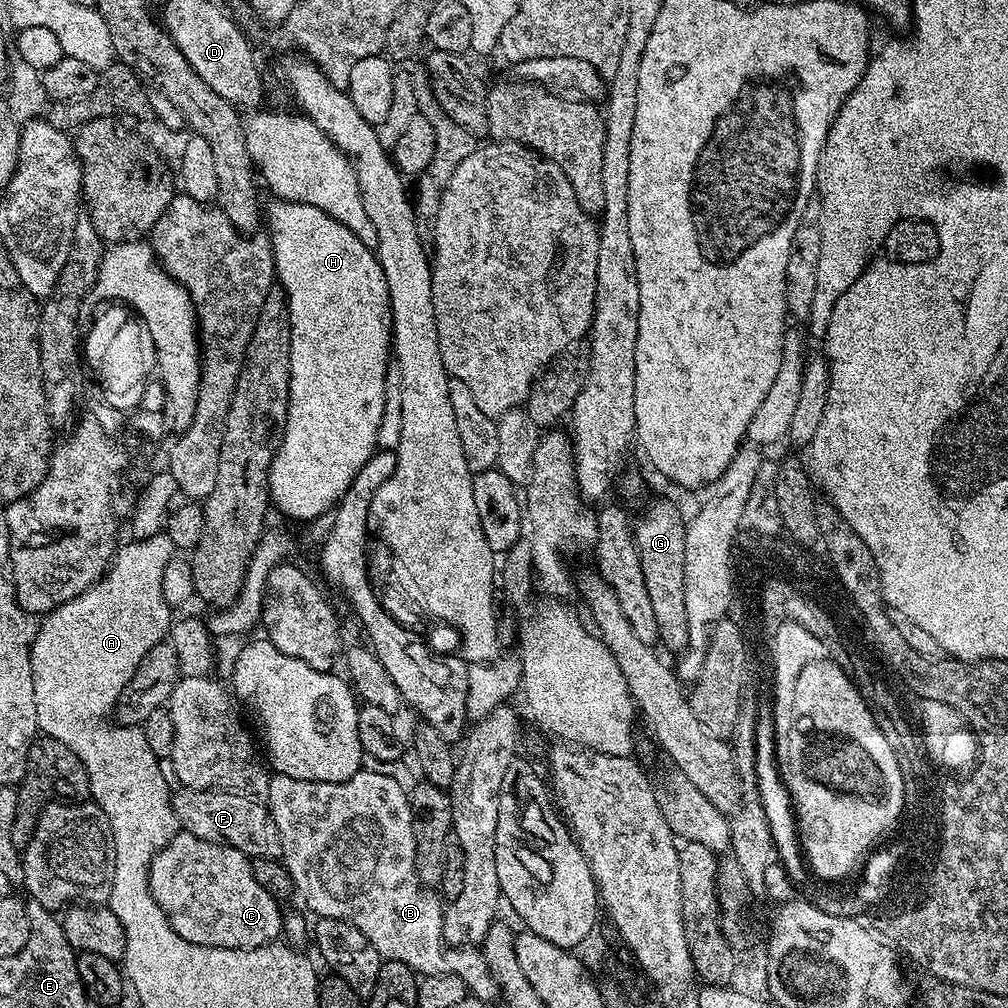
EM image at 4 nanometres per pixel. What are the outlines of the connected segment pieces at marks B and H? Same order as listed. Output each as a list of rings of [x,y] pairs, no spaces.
[[[361,770],[353,774],[348,780],[342,782],[310,782],[309,780],[299,780],[289,776],[273,775],[268,782],[268,795],[266,797],[266,807],[272,813],[274,826],[278,826],[278,834],[282,838],[282,859],[284,865],[290,870],[292,887],[304,899],[304,904],[315,915],[320,918],[334,918],[335,920],[345,920],[350,922],[378,950],[378,954],[384,960],[397,960],[406,966],[410,966],[413,972],[421,977],[433,976],[434,974],[454,974],[462,978],[465,989],[475,999],[485,1002],[495,1001],[500,994],[500,987],[496,985],[496,980],[490,974],[490,966],[486,966],[486,958],[483,951],[476,946],[458,946],[446,951],[444,942],[444,910],[445,905],[441,897],[435,891],[429,890],[421,884],[416,876],[416,855],[414,854],[414,830],[412,829],[412,811],[408,805],[409,793],[392,776],[387,776],[384,772],[367,772]]]
[[[279,198],[271,201],[273,204],[266,208],[268,229],[266,235],[272,242],[272,253],[276,263],[276,280],[285,296],[288,298],[288,313],[292,319],[292,333],[290,334],[290,382],[288,383],[288,417],[284,427],[284,437],[276,447],[272,465],[268,471],[268,494],[271,503],[284,516],[292,520],[306,520],[313,522],[326,511],[335,509],[346,490],[354,482],[358,470],[366,466],[368,459],[377,451],[378,422],[382,422],[382,406],[384,405],[384,383],[386,370],[390,366],[392,356],[392,307],[390,294],[386,286],[386,274],[382,274],[382,266],[376,259],[376,253],[367,244],[363,244],[342,222],[330,218],[318,206],[309,204],[291,204],[288,200]]]

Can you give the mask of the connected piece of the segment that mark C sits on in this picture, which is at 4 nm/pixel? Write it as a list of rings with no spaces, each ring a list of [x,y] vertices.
[[[183,830],[177,832],[174,838],[170,838],[170,842],[166,846],[162,846],[162,850],[158,850],[158,854],[153,858],[152,865],[148,868],[148,892],[154,898],[154,902],[158,902],[158,906],[166,914],[166,918],[170,922],[172,929],[182,938],[186,938],[186,942],[194,942],[198,946],[250,950],[258,946],[277,943],[277,941],[281,939],[284,930],[284,916],[282,915],[282,911],[280,912],[281,905],[273,896],[266,894],[265,888],[254,879],[252,860],[250,857],[246,854],[242,854],[242,850],[234,850],[225,844],[211,844],[202,838],[194,838],[194,834]]]

